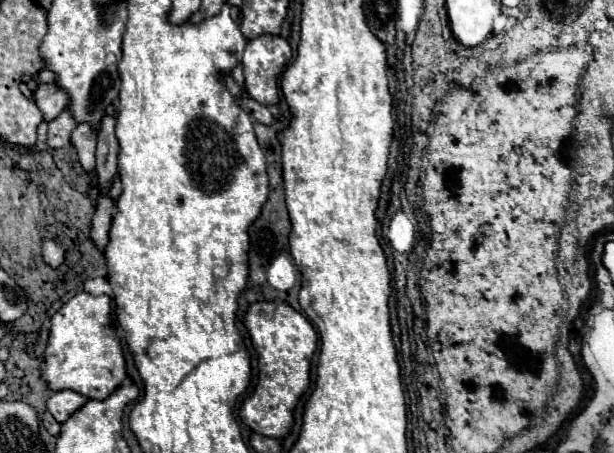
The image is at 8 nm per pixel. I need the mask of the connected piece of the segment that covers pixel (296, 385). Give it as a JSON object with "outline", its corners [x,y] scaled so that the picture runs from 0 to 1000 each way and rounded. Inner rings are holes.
{"outline":[[[417,664],[397,695],[397,722],[420,779],[420,845],[394,898],[391,925],[417,956],[459,965],[476,943],[476,903],[489,872],[502,859],[505,792],[515,775],[515,731],[505,709],[466,669]]]}

